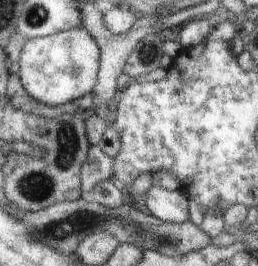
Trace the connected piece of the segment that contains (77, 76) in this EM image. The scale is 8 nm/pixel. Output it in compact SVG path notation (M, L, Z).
M81 26L26 41L17 74L25 92L36 101L51 106L73 102L93 92L100 70L97 45L96 39Z

